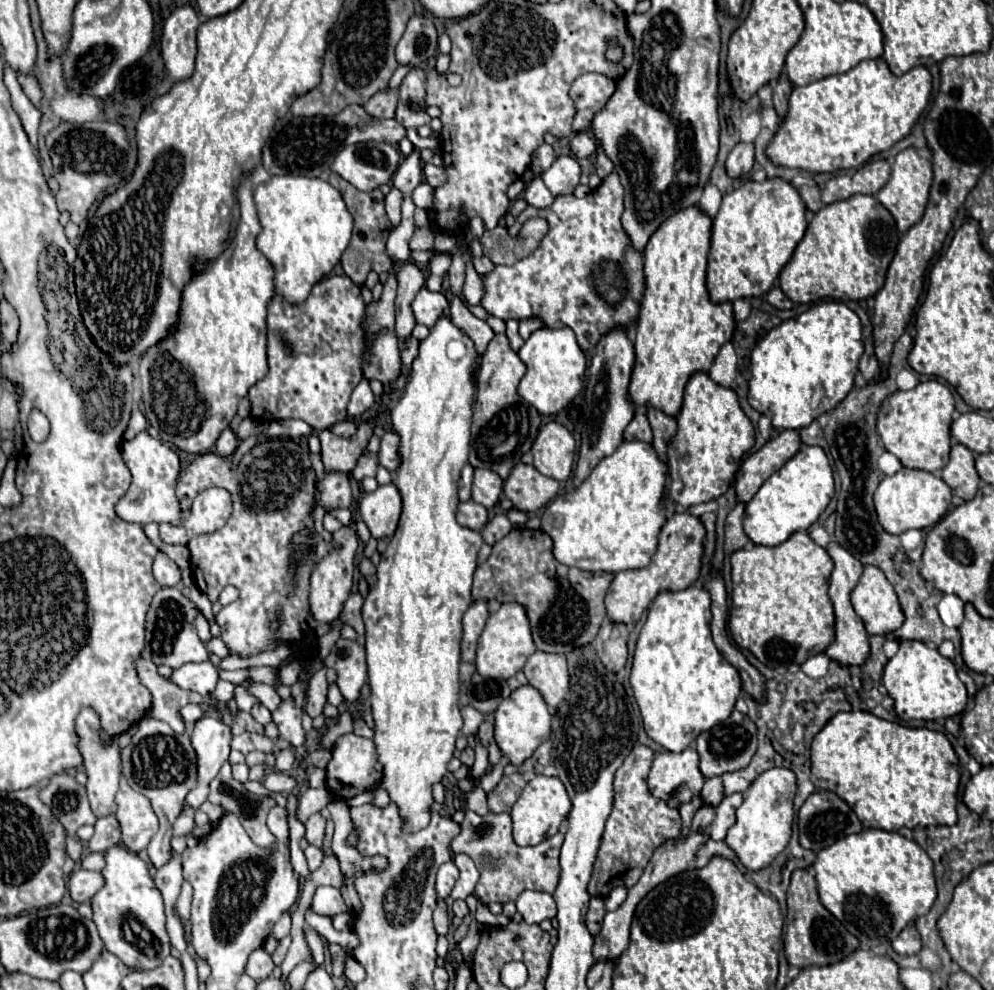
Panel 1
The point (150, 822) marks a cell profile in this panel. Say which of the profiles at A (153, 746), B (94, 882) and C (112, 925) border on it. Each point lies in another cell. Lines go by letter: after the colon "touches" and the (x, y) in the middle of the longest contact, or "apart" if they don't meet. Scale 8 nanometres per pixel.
A: touches (151, 806)
B: apart
C: touches (130, 849)

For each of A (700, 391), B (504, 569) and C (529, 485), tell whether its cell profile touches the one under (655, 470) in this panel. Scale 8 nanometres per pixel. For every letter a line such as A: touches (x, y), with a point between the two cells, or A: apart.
A: touches (667, 476)
B: touches (569, 565)
C: touches (550, 500)

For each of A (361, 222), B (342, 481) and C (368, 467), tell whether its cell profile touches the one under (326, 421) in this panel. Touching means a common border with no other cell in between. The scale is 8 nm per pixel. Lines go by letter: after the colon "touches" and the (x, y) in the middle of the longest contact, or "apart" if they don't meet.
A: touches (350, 278)
B: apart
C: apart

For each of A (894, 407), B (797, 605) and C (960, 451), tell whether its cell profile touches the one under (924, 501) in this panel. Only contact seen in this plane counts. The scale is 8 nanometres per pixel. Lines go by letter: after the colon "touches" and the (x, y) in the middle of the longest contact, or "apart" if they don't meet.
A: touches (920, 469)
B: apart
C: touches (945, 483)

